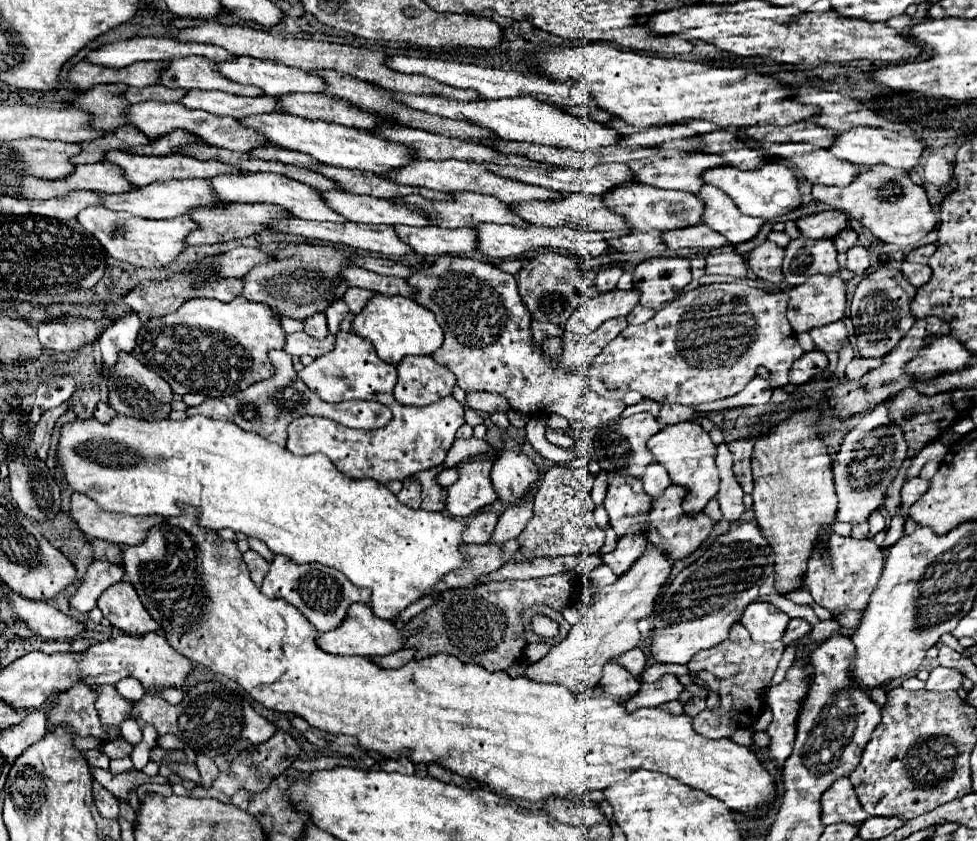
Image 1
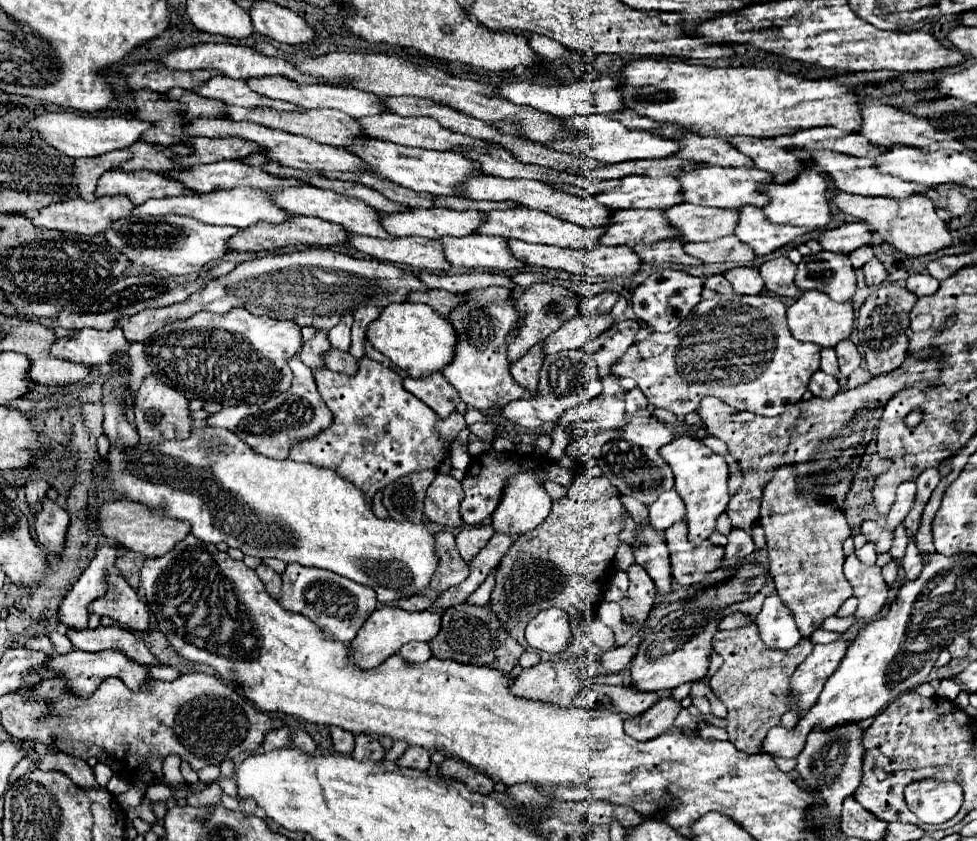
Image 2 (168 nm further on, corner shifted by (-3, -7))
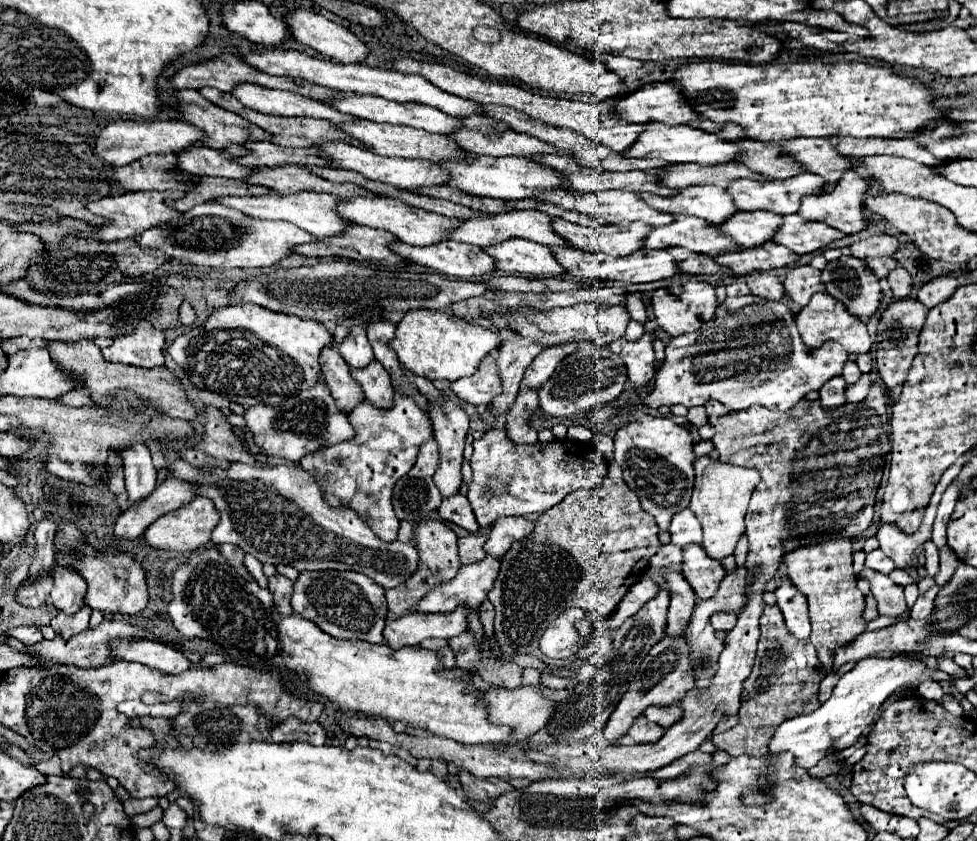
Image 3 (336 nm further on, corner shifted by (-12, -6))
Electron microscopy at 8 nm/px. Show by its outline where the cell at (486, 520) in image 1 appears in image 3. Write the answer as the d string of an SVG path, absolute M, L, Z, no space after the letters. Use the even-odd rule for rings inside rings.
M485 531L467 535L467 537L461 537L461 539L457 541L457 547L459 547L459 561L461 561L461 565L477 563L477 561L485 559L485 551L483 551L485 541L487 541L487 533L485 533Z

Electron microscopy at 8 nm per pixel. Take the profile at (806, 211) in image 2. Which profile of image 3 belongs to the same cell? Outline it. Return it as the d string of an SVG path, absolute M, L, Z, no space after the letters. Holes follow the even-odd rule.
M855 169L847 171L843 179L835 185L833 191L823 193L821 197L803 197L799 215L807 221L821 221L831 225L833 229L839 229L843 233L859 233L869 227L869 219L865 217L865 193L869 191L869 183L865 177L861 177Z

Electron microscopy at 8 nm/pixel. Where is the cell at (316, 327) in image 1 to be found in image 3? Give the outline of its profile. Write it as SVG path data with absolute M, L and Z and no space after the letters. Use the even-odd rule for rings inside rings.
M323 349L319 363L337 407L341 409L341 413L349 415L349 411L353 411L359 403L365 401L361 385L351 377L349 365L335 349Z

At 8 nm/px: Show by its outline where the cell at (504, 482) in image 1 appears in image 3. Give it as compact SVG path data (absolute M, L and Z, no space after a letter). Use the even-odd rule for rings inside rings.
M501 517L495 521L485 547L485 553L491 557L503 557L511 543L527 537L533 531L533 523L523 517Z

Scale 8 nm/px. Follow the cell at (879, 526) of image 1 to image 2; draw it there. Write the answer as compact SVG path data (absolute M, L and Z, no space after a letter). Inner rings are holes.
M866 542L860 550L856 550L856 556L858 556L860 562L864 562L864 564L874 564L874 562L876 562L876 556L878 556L876 544L874 544L874 542Z

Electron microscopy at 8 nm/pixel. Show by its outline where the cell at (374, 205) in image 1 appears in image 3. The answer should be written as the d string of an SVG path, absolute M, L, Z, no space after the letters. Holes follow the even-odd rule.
M527 209L527 211L509 211L509 213L499 213L493 217L479 217L479 219L467 219L461 229L455 229L453 233L449 233L449 239L457 239L461 243L471 243L471 245L479 245L479 247L489 247L489 245L497 245L501 241L513 239L513 237L521 237L521 239L529 239L541 245L549 245L549 247L573 247L569 245L565 239L561 239L561 235L555 233L553 229L553 217L535 209Z

